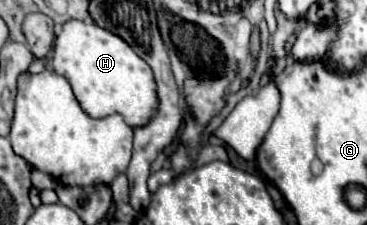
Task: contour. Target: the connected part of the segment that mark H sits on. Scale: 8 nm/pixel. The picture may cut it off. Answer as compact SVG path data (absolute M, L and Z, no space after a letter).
M82 21L64 23L54 41L54 71L64 75L72 85L72 91L90 117L106 117L120 113L130 127L146 125L156 113L156 81L152 69L140 59L132 47L118 35Z

